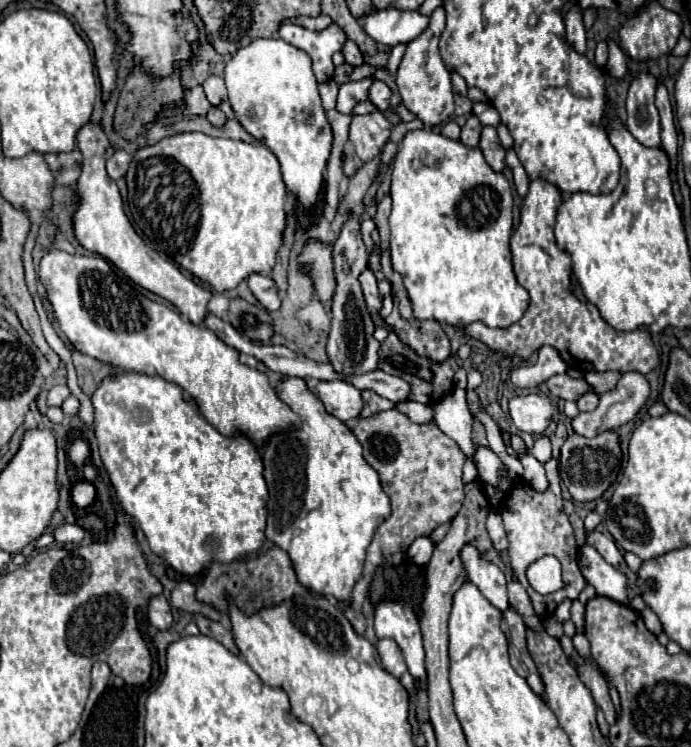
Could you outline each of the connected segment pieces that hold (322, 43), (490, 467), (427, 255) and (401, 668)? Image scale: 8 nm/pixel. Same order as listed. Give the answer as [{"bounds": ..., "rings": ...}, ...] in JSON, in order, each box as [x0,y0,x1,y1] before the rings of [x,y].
[{"bounds":[278,24,346,82],"rings":[[[282,24],[278,36],[294,48],[300,48],[310,54],[318,82],[328,82],[334,76],[332,54],[340,50],[346,42],[344,32],[336,24],[330,24],[322,32],[312,32],[296,24]]]},{"bounds":[474,446,512,492],"rings":[[[474,446],[474,462],[478,468],[478,478],[484,480],[486,484],[492,484],[496,488],[500,488],[502,492],[508,492],[512,480],[510,478],[502,478],[500,476],[500,468],[502,468],[502,460],[486,446]]]},{"bounds":[390,130,530,328],"rings":[[[412,130],[404,136],[404,140],[398,146],[396,158],[394,158],[394,168],[392,168],[392,186],[390,186],[390,196],[392,196],[392,214],[390,214],[390,254],[392,254],[392,266],[396,272],[402,274],[404,286],[408,290],[408,298],[412,300],[412,310],[416,318],[422,320],[438,320],[440,324],[452,324],[452,326],[468,326],[472,322],[484,322],[490,328],[508,328],[516,320],[520,320],[530,304],[528,290],[522,288],[516,282],[514,270],[512,270],[512,254],[510,254],[510,236],[512,236],[512,206],[514,206],[514,196],[510,190],[510,182],[502,172],[494,172],[490,164],[486,162],[484,154],[480,148],[468,148],[460,140],[450,140],[442,136],[436,130]]]},{"bounds":[378,638,414,692],"rings":[[[382,638],[378,642],[378,654],[380,654],[380,662],[382,666],[394,674],[406,688],[408,692],[412,692],[412,686],[414,686],[414,678],[410,676],[408,672],[408,666],[404,662],[404,654],[400,650],[400,646],[392,640],[392,638]]]}]

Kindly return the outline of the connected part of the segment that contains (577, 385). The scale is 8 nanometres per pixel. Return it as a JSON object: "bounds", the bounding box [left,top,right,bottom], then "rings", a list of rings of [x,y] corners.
{"bounds":[546,374,592,400],"rings":[[[556,374],[556,376],[548,378],[546,386],[548,386],[550,394],[554,394],[562,400],[578,400],[578,396],[592,390],[584,380],[574,380],[568,374]]]}

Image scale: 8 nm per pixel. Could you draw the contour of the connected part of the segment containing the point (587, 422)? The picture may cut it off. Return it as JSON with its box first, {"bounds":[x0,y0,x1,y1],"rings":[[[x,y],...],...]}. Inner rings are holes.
{"bounds":[572,372,650,438],"rings":[[[626,372],[618,380],[616,388],[600,394],[600,404],[598,404],[596,410],[580,412],[576,418],[572,418],[572,428],[574,428],[576,434],[586,436],[586,438],[594,438],[594,436],[606,432],[606,430],[616,430],[618,426],[630,422],[636,416],[636,412],[646,404],[648,394],[650,394],[650,384],[640,372]]]}

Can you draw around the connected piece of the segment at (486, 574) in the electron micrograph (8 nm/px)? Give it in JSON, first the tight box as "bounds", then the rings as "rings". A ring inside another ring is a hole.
{"bounds":[462,546,508,612],"rings":[[[464,546],[462,560],[470,582],[478,586],[482,596],[500,612],[508,610],[508,588],[504,572],[496,564],[486,562],[472,546]]]}

